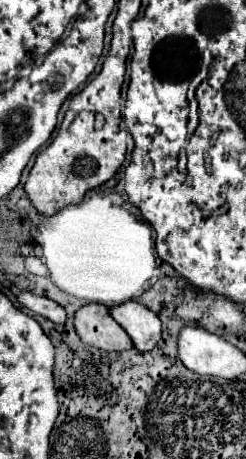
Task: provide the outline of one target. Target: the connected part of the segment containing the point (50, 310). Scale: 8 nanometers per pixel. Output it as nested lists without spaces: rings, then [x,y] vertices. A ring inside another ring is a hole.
[[[26,292],[16,294],[16,298],[18,298],[18,302],[24,308],[32,310],[34,314],[40,314],[40,316],[56,322],[56,324],[64,324],[66,322],[66,310],[60,304],[56,304],[54,300],[50,300],[50,298],[34,296],[34,294],[26,294]]]

